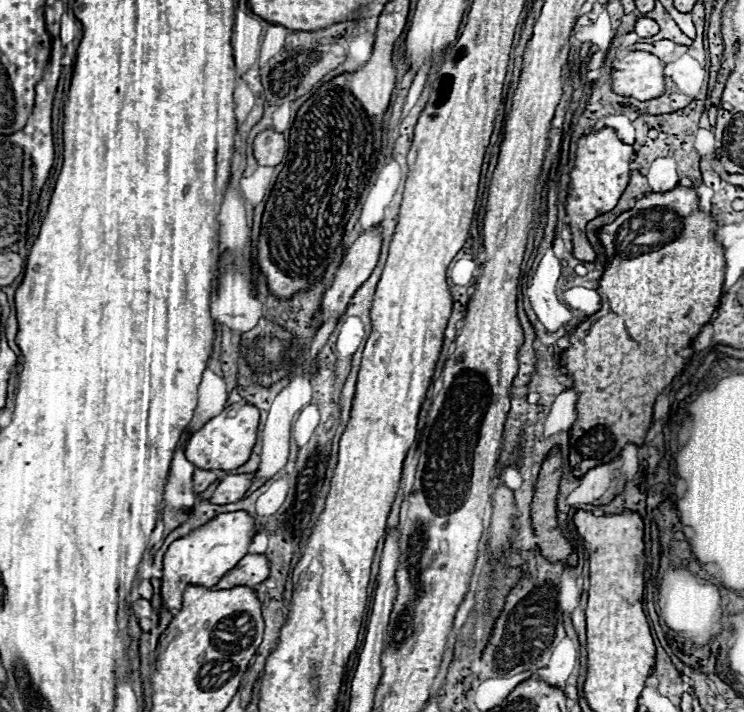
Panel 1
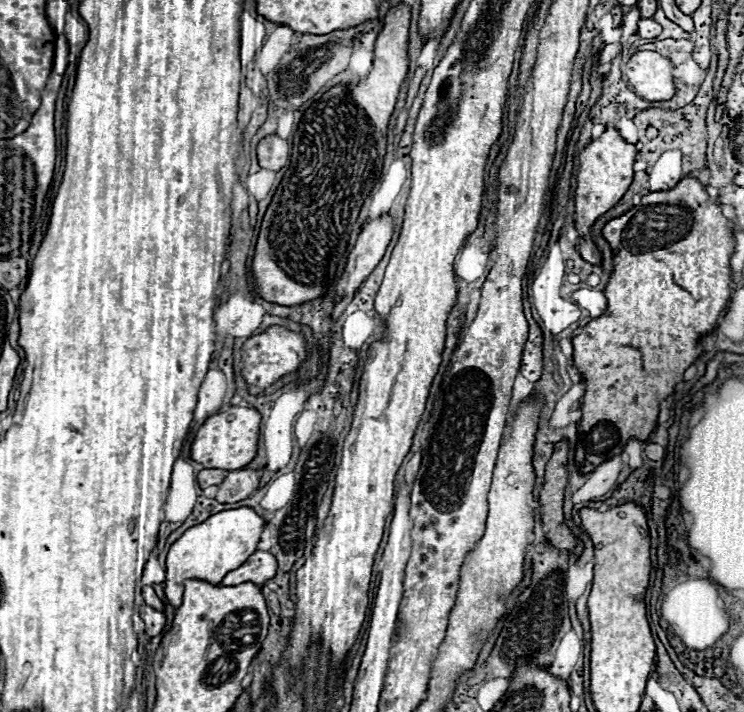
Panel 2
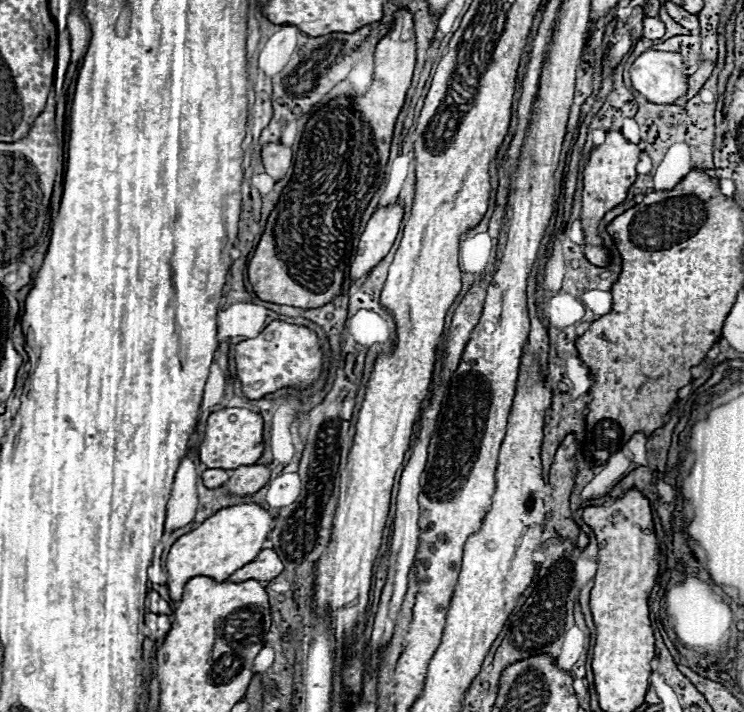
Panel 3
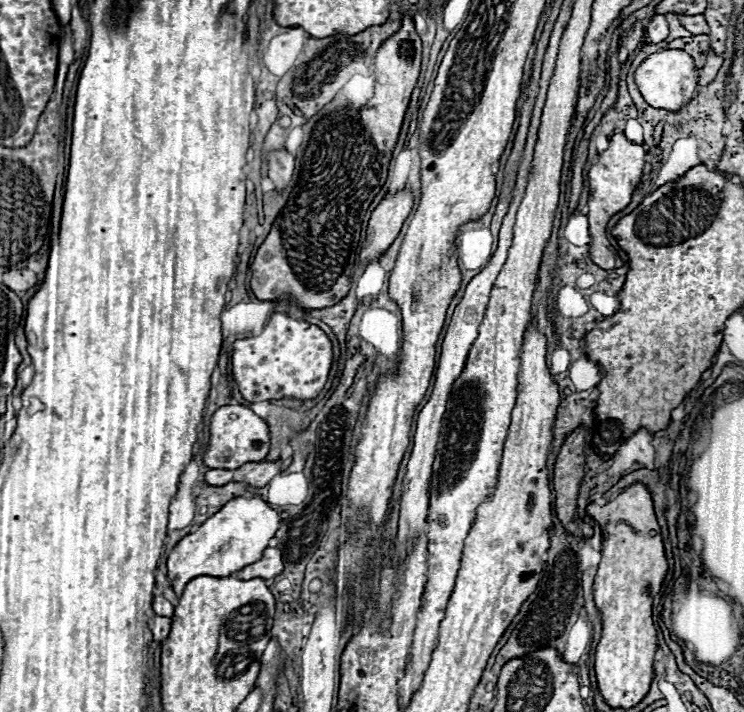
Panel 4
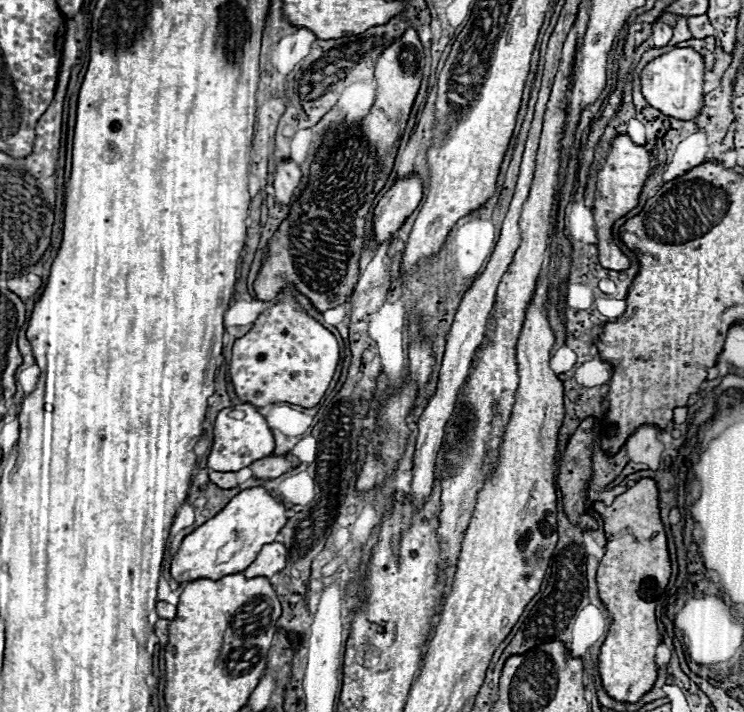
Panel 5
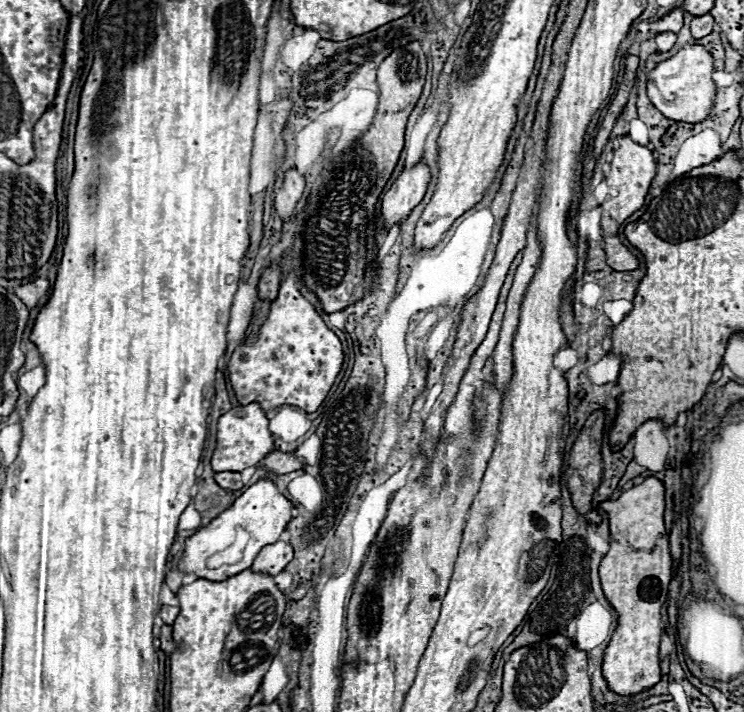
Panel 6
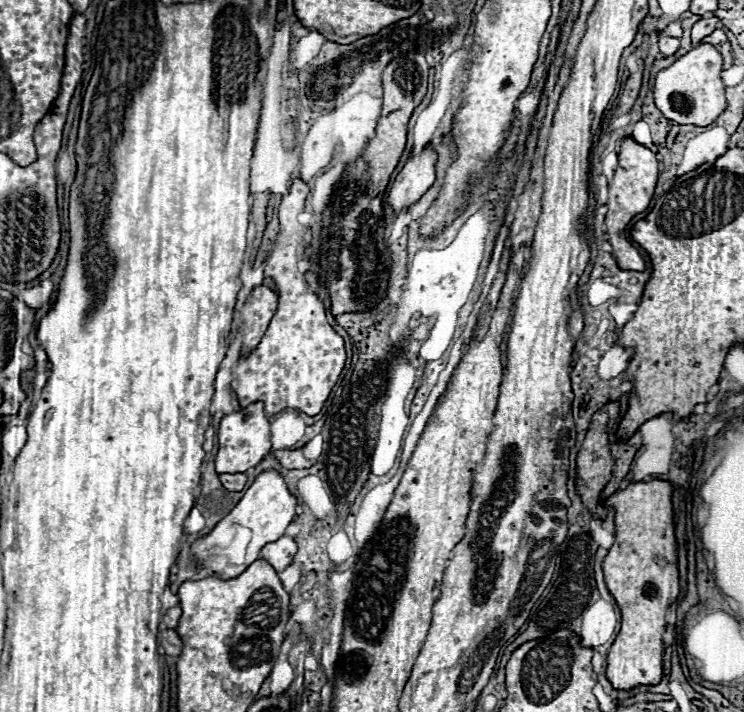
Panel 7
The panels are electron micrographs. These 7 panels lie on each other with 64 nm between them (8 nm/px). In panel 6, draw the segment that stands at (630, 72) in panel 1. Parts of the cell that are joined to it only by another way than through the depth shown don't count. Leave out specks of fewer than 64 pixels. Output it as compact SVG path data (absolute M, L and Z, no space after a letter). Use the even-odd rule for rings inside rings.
M700 44L686 46L676 56L672 56L670 60L660 62L648 74L646 90L648 90L652 104L666 118L676 120L676 122L698 124L698 122L704 122L714 108L714 98L716 98L716 84L712 80L714 72L716 72L714 58L704 46L700 46Z

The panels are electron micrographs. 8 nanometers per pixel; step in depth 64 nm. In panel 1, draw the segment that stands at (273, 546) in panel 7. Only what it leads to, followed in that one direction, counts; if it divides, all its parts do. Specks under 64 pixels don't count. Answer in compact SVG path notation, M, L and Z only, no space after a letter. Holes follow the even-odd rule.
M246 554L238 566L234 566L232 570L228 570L220 582L216 584L218 590L226 590L230 586L242 586L242 582L246 582L246 586L256 586L260 582L264 582L270 576L270 562L264 554Z

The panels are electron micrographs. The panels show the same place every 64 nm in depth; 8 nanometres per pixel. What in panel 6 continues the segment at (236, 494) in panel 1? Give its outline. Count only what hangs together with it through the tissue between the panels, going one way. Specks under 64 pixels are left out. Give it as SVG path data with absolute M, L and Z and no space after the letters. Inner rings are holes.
M272 450L258 466L264 466L268 472L274 472L274 474L286 474L286 472L302 470L306 464L294 452Z

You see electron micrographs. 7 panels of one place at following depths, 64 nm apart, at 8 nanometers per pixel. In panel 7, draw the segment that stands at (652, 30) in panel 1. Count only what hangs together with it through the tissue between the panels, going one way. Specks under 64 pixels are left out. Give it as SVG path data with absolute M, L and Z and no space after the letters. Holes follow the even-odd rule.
M660 38L660 50L664 56L672 56L676 54L680 48L680 40L678 38Z

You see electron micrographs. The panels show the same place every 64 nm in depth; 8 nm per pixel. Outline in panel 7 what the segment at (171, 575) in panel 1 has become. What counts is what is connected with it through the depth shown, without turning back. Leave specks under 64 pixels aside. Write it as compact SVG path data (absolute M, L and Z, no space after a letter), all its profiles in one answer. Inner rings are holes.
M274 468L264 470L256 476L236 508L226 518L222 518L208 536L198 538L192 544L192 552L206 574L218 572L222 578L234 578L258 558L266 542L274 542L274 538L280 538L286 532L288 524L296 516L296 506L298 498L290 492L282 472Z

